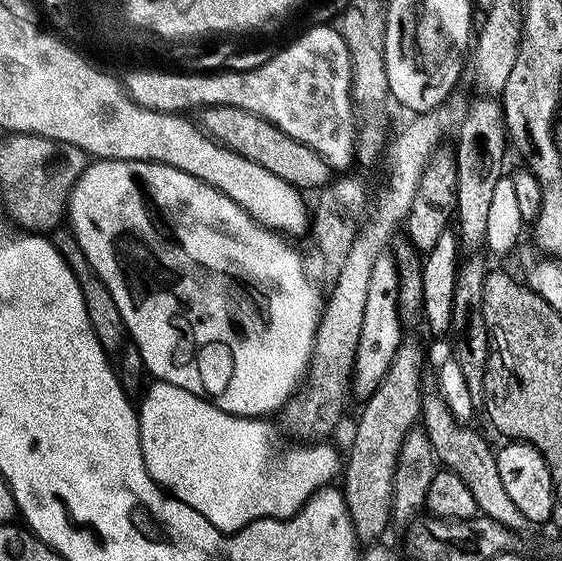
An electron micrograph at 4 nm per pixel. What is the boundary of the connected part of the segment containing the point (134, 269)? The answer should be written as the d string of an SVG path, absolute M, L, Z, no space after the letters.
M96 159L89 164L83 175L78 178L72 188L72 194L68 196L68 207L66 210L66 221L70 226L70 232L76 238L76 242L82 247L82 253L86 255L86 259L90 259L90 267L94 267L94 271L98 275L98 279L102 279L102 283L106 283L106 287L110 291L110 295L114 295L114 303L118 303L118 311L122 311L122 319L124 320L124 328L130 341L136 344L136 349L140 352L140 357L144 360L144 365L153 374L155 380L165 381L166 383L174 383L178 387L182 387L186 391L190 391L194 395L204 398L206 401L218 406L223 413L233 413L235 417L250 417L253 419L263 418L264 413L275 414L283 409L284 404L289 401L292 394L300 388L307 372L308 365L312 361L312 348L316 346L316 332L320 326L320 318L322 316L322 293L312 286L313 278L308 276L303 269L302 253L299 249L291 249L287 245L285 238L279 232L267 229L264 225L259 225L249 213L244 210L226 195L222 195L222 191L218 191L213 185L207 185L206 182L200 181L194 175L190 175L186 171L178 171L169 165L163 165L157 161L109 161L107 159Z

